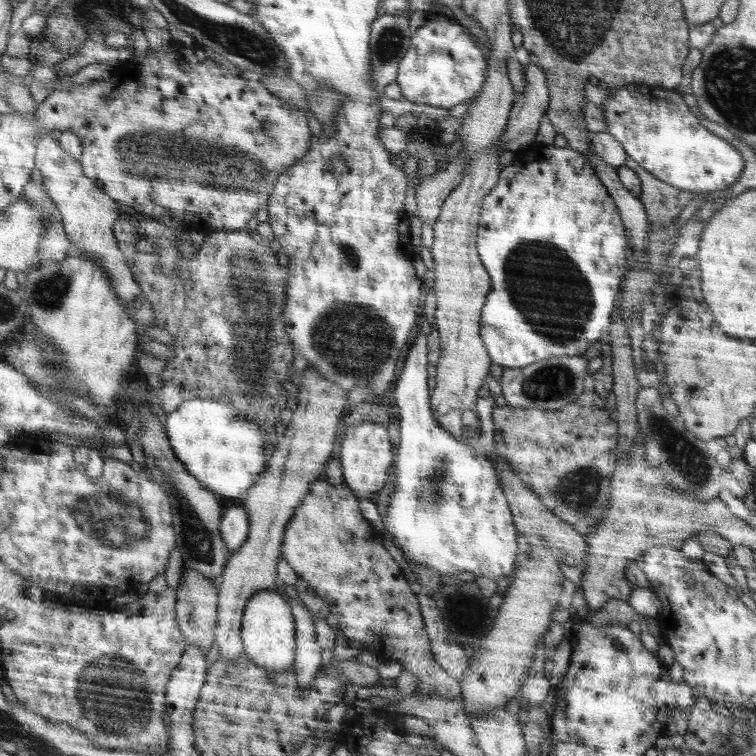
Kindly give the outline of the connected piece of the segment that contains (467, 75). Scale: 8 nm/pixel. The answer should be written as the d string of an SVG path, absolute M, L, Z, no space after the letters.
M428 12L426 23L412 34L411 45L399 60L395 82L401 88L401 96L410 102L448 109L477 97L484 88L487 77L488 60L482 55L480 47L477 46L474 37L469 35L467 28L442 14Z

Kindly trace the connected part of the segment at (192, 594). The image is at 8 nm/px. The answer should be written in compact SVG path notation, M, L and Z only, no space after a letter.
M183 566L182 582L178 590L179 601L177 604L178 620L182 630L185 631L189 646L200 644L202 650L208 654L212 646L217 644L217 630L219 627L219 593L205 574Z

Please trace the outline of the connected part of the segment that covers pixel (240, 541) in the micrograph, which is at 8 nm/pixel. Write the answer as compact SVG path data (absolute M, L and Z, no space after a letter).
M242 499L236 500L235 505L226 509L221 529L229 550L232 550L232 553L238 552L243 547L249 531L248 515Z

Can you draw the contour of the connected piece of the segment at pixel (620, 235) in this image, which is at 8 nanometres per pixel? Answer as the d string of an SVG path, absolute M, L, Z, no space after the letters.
M556 146L560 148L558 158L542 160L542 162L526 162L526 164L512 164L502 170L501 181L494 185L494 194L486 198L486 210L482 210L482 242L478 242L477 253L482 254L482 262L486 262L486 270L492 277L492 290L486 296L486 302L481 312L480 334L483 345L487 347L490 358L502 366L510 369L524 369L525 366L535 362L544 361L552 357L573 357L582 355L596 340L607 332L610 324L610 316L614 312L614 300L619 295L622 278L628 272L626 270L626 232L617 202L610 196L608 188L601 182L600 176L590 166L590 157L582 154L582 151L570 147Z

